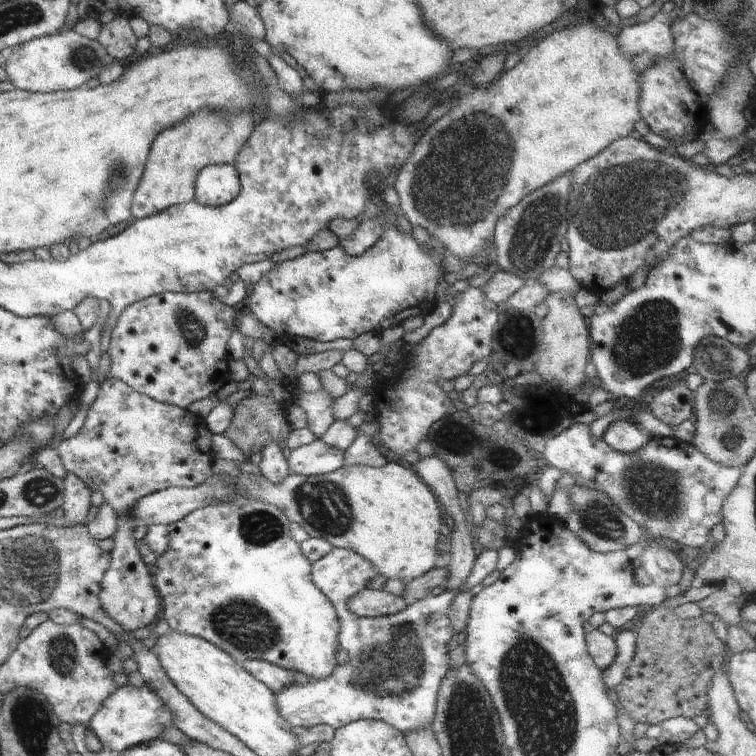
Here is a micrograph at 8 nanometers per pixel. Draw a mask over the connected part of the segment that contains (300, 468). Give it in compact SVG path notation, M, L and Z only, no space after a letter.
M316 439L292 450L287 463L292 475L320 476L342 467L345 454L323 440Z

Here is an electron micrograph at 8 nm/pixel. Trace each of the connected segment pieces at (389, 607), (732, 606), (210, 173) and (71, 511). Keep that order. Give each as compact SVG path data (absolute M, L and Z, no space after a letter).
M366 588L353 596L347 604L347 607L363 617L383 617L395 615L402 612L409 604L409 601L387 593L386 591L376 591Z
M720 587L701 601L696 602L703 614L715 614L729 627L741 622L741 607L734 595L728 594Z
M233 164L205 166L195 184L195 200L211 207L232 202L240 190L238 173Z
M67 472L63 481L64 498L61 506L64 515L61 518L68 525L83 525L91 507L91 490L74 473Z

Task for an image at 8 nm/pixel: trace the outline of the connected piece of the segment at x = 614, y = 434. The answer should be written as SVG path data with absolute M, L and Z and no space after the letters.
M629 419L612 421L603 433L603 439L614 450L625 453L638 450L648 438L648 434Z

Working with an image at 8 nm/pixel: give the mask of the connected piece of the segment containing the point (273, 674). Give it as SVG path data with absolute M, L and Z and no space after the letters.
M260 659L244 661L242 666L252 674L254 678L266 683L266 686L268 686L273 693L278 692L284 685L294 681L298 681L299 683L310 681L309 677L301 672L283 669L281 666Z

